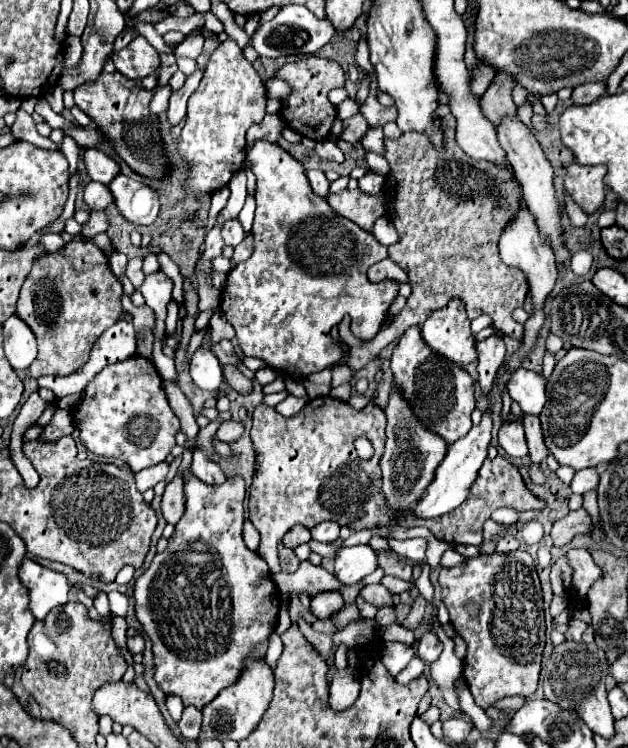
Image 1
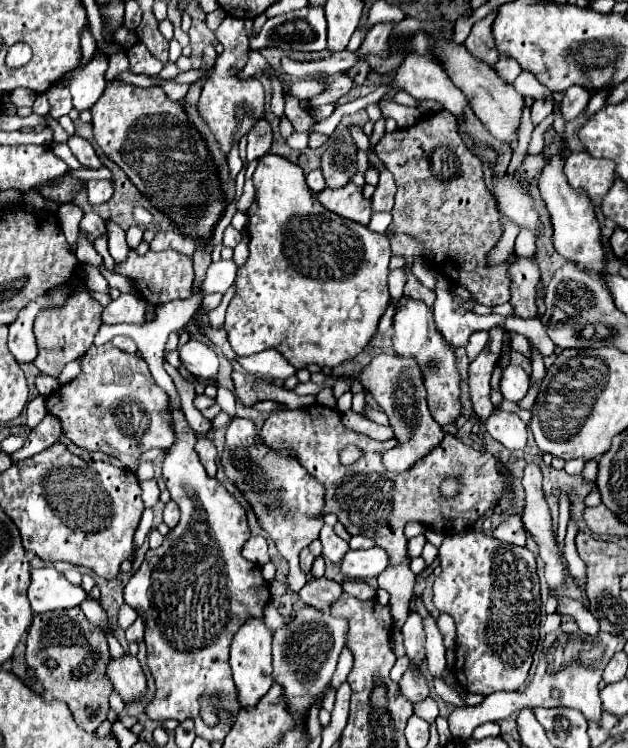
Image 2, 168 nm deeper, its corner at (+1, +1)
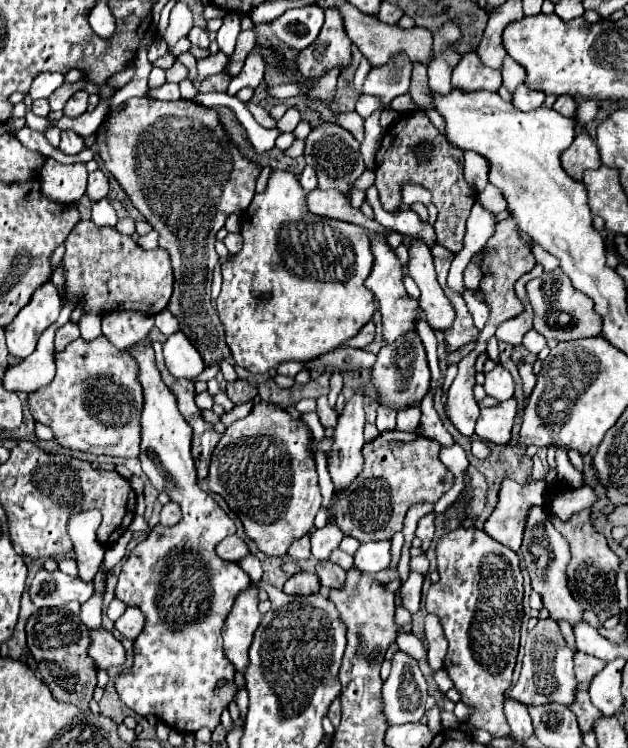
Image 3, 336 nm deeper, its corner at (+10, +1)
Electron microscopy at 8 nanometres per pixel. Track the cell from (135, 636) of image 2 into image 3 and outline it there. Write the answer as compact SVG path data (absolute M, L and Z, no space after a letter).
M126 608L126 612L116 620L116 628L124 638L136 640L136 636L144 628L144 614L140 612L140 608Z

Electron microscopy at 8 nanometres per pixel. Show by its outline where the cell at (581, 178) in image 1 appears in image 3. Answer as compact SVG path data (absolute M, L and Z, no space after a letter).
M580 130L574 138L574 142L562 152L562 168L574 176L574 180L582 180L582 172L590 168L600 168L598 158L598 146L590 138L586 130Z

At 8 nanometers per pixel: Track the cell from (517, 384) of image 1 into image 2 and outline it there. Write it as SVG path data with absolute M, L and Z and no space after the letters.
M507 366L501 376L501 394L505 400L519 402L529 390L531 378L521 366Z

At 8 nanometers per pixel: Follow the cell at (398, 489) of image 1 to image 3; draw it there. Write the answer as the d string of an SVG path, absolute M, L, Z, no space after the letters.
M414 330L406 332L402 338L396 340L398 342L386 344L378 352L378 360L372 368L372 384L378 388L384 406L390 406L394 410L404 410L418 404L426 396L430 388L430 368L426 362L424 344Z

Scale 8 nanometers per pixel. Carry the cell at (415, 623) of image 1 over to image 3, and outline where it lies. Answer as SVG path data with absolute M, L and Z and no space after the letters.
M404 652L392 658L392 672L382 686L382 712L388 726L420 722L426 712L428 682L418 662Z

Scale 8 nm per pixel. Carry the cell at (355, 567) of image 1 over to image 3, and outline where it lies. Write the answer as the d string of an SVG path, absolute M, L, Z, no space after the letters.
M390 540L384 542L370 542L360 544L358 552L354 554L354 566L366 574L374 574L380 570L386 570L390 566L392 554L390 554Z

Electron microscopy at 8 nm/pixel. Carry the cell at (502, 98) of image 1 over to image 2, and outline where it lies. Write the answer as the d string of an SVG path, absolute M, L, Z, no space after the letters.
M499 56L499 62L495 64L495 72L499 78L503 78L507 84L513 84L513 80L521 74L521 66L513 58L503 58Z

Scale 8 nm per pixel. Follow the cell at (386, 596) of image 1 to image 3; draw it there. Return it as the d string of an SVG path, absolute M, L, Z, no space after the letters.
M330 560L316 564L316 576L318 576L320 584L326 586L326 588L338 588L346 580L346 572L342 568L338 568L338 564L334 564Z

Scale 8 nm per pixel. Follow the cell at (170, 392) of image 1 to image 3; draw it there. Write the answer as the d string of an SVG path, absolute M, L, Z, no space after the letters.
M84 314L78 322L80 326L80 334L84 340L94 340L98 338L102 332L100 332L100 316L94 316L94 314Z

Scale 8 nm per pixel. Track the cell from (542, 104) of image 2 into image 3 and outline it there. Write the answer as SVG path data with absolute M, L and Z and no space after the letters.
M520 84L520 86L512 92L512 104L514 104L518 110L522 110L522 112L530 112L530 110L542 106L544 98L546 98L544 92L532 90L532 88L528 88L526 84Z

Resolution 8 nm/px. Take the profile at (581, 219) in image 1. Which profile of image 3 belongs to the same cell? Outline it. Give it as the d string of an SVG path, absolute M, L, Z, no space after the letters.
M506 56L504 64L502 64L502 78L504 78L504 86L512 92L518 82L524 82L526 72L518 62L514 62L510 56Z

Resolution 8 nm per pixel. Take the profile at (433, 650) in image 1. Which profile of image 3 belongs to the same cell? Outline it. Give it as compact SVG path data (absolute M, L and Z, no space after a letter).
M410 570L408 580L406 580L406 582L402 584L402 588L400 588L402 604L404 604L404 608L408 608L412 614L414 614L414 612L418 612L418 608L420 608L422 584L424 584L424 574Z

